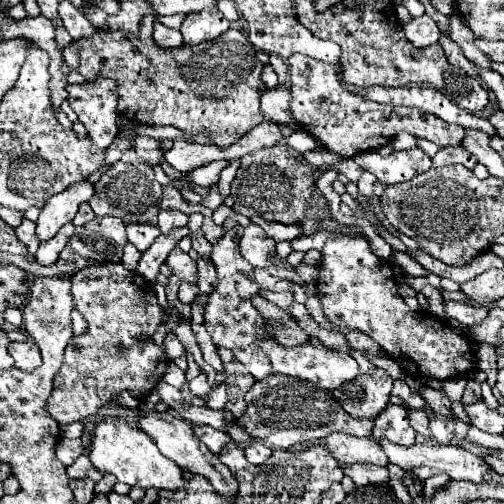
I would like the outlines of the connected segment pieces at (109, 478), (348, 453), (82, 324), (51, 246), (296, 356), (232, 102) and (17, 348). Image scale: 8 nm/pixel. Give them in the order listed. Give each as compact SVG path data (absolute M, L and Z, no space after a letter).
M105 474L105 476L101 478L101 482L95 484L95 496L99 496L99 494L109 496L113 490L113 484L116 482L117 480L113 475Z
M333 432L325 438L325 444L341 464L377 464L377 466L389 464L387 456L371 436L359 438L343 432Z
M76 309L71 312L71 323L73 334L75 334L75 336L81 336L83 330L87 330L87 322L85 322L85 318L83 318Z
M67 224L63 226L51 240L45 240L39 244L39 250L37 250L37 260L43 264L43 266L49 266L53 264L57 258L59 258L59 252L65 248L67 240L71 238L73 234L73 224Z
M259 340L259 346L265 350L265 354L271 358L273 370L299 380L307 380L307 382L315 382L321 388L327 390L335 390L339 388L343 382L355 379L359 374L359 366L354 359L344 359L342 353L337 351L327 351L325 349L316 350L313 345L309 343L299 348L283 348L281 344L277 344L275 340Z
M145 16L141 22L139 34L127 34L123 30L117 32L95 32L89 38L77 40L79 46L79 72L85 78L115 78L119 82L119 112L129 118L133 124L151 124L151 126L175 126L189 136L209 134L213 144L229 146L237 142L245 132L249 132L255 124L263 122L263 112L259 108L259 98L267 90L261 80L263 64L255 56L255 48L251 46L247 34L229 28L227 34L215 38L215 42L203 42L199 46L181 46L175 50L161 50L153 42L154 16Z
M33 340L13 342L9 346L9 354L15 358L15 366L25 372L31 372L41 364L41 354L39 354L39 348Z

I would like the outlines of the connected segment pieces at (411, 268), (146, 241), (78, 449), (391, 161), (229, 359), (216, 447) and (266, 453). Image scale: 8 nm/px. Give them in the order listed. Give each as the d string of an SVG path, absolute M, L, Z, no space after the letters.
M393 250L393 262L407 274L411 276L426 276L427 272L421 268L419 262L415 262L409 254L405 252L399 252L399 250Z
M129 224L127 226L127 238L139 252L147 250L151 242L159 236L159 226L155 224Z
M62 437L57 442L55 454L57 458L65 464L71 465L84 451L84 445L81 439L68 439Z
M421 148L393 152L391 156L381 156L377 150L367 150L357 154L353 160L363 170L375 174L383 184L399 184L431 168L431 158Z
M219 348L217 353L223 360L223 368L227 374L227 380L225 380L227 382L227 396L229 396L227 408L231 410L233 416L239 418L247 406L243 396L251 390L251 386L255 384L255 378L251 378L247 368L234 357L229 349Z
M193 426L195 436L199 438L199 442L203 442L213 454L219 454L221 448L229 442L229 434L223 430L215 430L211 426Z
M253 440L247 448L245 448L245 458L251 462L251 464L263 464L267 458L271 456L271 450L259 442L259 440Z

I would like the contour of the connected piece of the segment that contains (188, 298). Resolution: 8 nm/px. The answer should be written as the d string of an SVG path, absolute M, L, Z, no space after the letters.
M181 282L181 288L179 288L179 300L183 304L191 304L193 298L199 294L199 286L197 284L191 284L191 282Z

